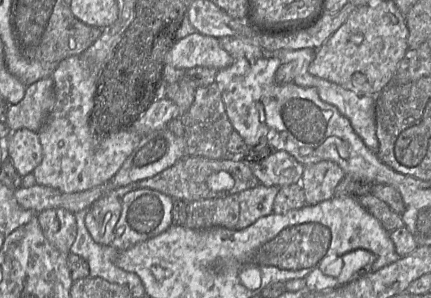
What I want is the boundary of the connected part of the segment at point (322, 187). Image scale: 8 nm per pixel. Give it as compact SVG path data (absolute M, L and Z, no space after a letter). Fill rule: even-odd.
M329 160L304 165L300 185L304 190L306 204L316 205L332 198L344 176L343 169Z

